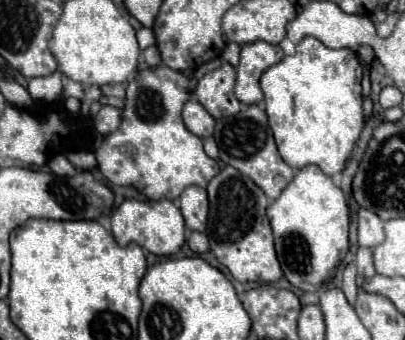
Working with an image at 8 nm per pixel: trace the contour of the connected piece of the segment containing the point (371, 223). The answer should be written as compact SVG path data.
M361 208L359 210L359 246L375 248L383 240L385 240L383 220L375 212Z

